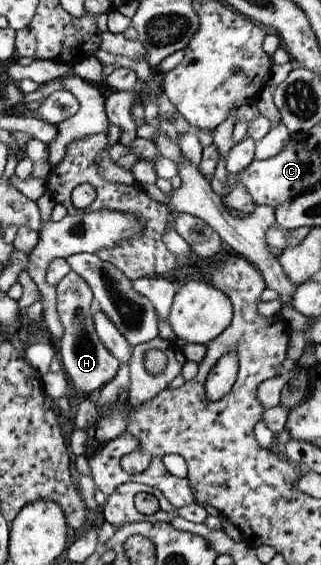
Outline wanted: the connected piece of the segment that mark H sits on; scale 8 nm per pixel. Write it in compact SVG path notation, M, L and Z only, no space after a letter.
M70 271L62 277L56 289L56 312L63 327L62 337L59 343L60 366L67 378L71 379L71 387L75 391L85 391L95 394L103 385L111 381L117 373L119 363L117 359L101 345L101 340L94 330L92 314L94 312L94 300L92 291L85 280Z

